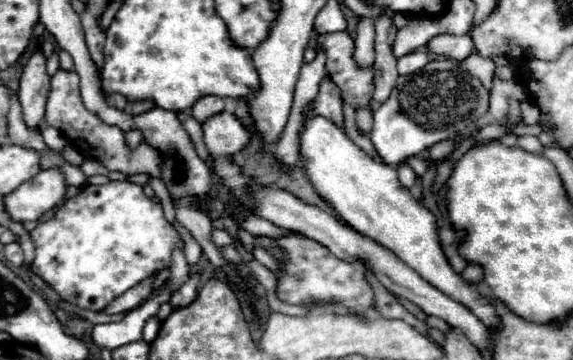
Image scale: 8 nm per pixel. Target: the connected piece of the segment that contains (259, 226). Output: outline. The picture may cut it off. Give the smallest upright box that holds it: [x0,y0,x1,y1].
[240,215,294,239]

